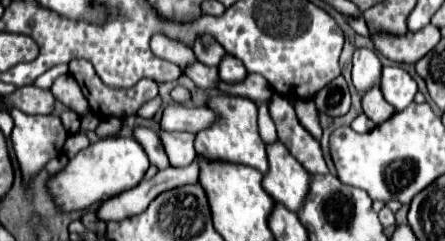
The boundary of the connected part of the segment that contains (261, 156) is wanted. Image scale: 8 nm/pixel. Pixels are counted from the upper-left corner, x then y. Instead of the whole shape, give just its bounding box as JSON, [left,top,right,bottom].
[195,96,269,174]

